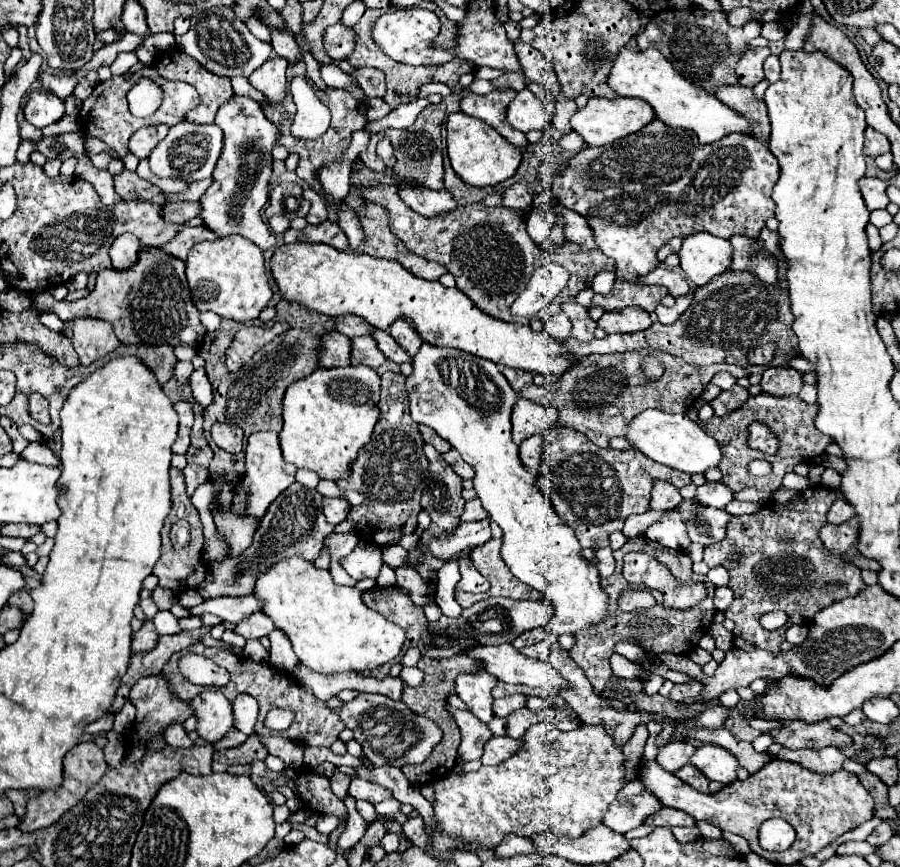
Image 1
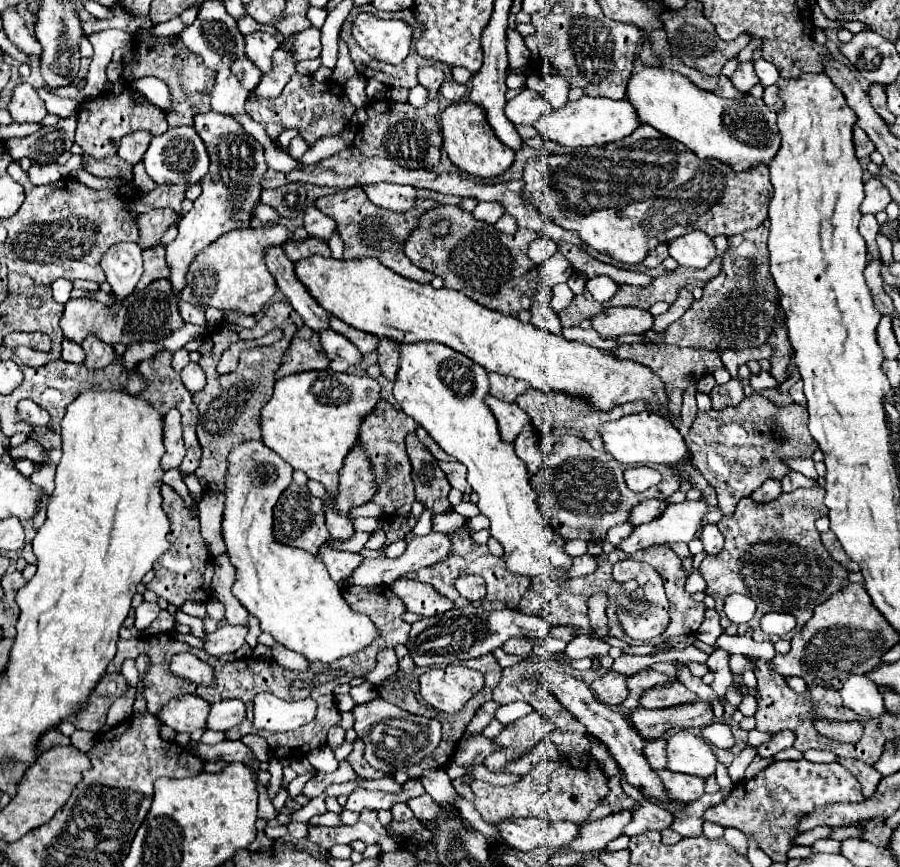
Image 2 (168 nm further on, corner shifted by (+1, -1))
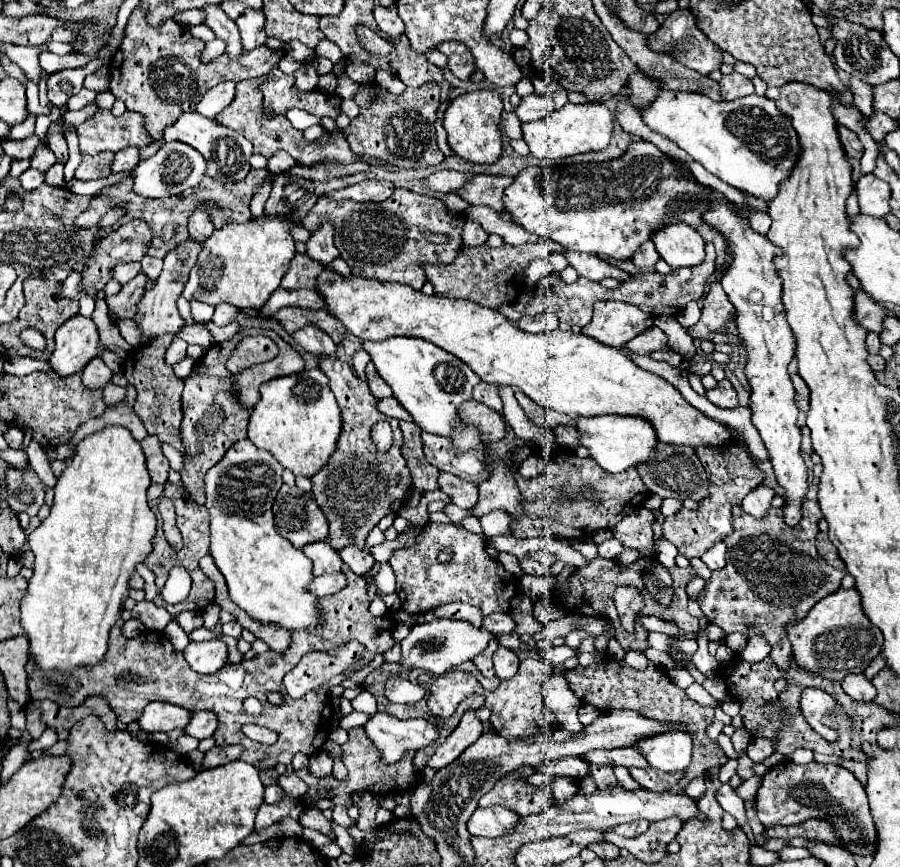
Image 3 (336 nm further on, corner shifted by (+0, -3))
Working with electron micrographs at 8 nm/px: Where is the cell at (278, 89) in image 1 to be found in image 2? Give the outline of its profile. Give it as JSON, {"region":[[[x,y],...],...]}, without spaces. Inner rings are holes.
{"region":[[[252,32],[252,34],[244,34],[244,42],[246,42],[246,56],[262,70],[270,70],[270,60],[272,60],[272,52],[280,46],[278,40],[268,34],[268,32]]]}

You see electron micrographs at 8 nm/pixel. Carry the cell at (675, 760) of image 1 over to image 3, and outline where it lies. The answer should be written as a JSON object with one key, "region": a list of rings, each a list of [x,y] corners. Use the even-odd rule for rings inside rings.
{"region":[[[615,748],[615,750],[593,750],[583,756],[591,764],[609,764],[609,766],[625,766],[625,768],[647,768],[647,760],[643,760],[641,752],[635,748]]]}

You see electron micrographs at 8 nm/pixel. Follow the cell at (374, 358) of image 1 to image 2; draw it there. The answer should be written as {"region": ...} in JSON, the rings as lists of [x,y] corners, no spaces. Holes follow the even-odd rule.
{"region":[[[320,330],[318,338],[320,338],[320,346],[322,346],[326,358],[330,360],[332,370],[346,372],[346,368],[360,362],[362,354],[358,350],[354,350],[354,346],[350,346],[350,342],[346,342],[346,338],[342,338],[340,334],[334,334],[334,330]]]}

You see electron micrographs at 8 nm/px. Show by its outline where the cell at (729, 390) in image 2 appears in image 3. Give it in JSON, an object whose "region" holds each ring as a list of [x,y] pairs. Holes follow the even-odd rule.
{"region":[[[725,378],[717,384],[717,388],[707,390],[707,400],[719,408],[735,408],[737,406],[737,392],[733,384]]]}

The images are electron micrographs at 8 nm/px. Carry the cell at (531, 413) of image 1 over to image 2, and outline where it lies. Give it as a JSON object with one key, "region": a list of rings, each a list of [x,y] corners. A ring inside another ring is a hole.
{"region":[[[494,396],[490,398],[484,398],[486,406],[490,408],[490,412],[494,414],[496,418],[496,424],[498,424],[498,432],[500,432],[500,438],[504,442],[514,442],[514,438],[524,430],[524,428],[530,428],[530,416],[518,408],[514,402],[502,402]]]}

